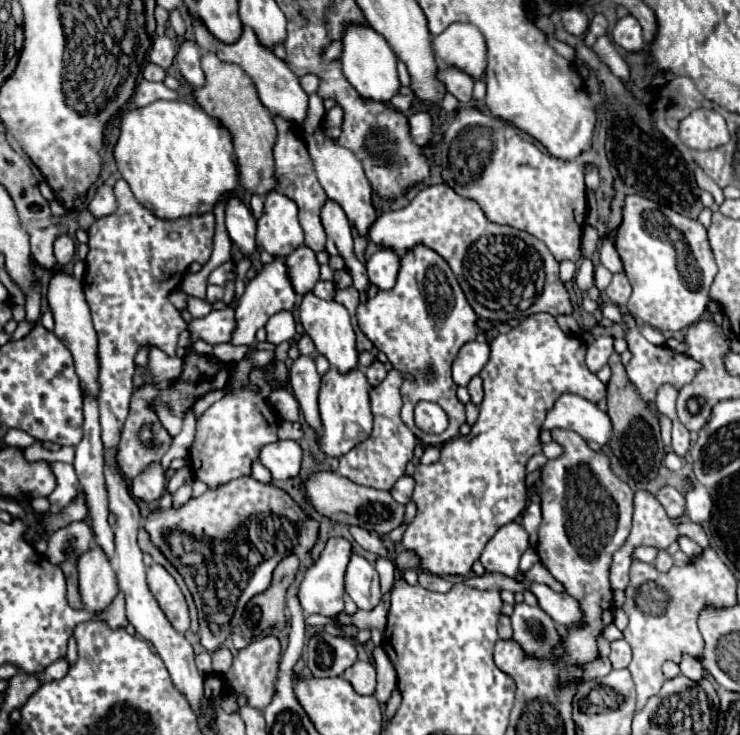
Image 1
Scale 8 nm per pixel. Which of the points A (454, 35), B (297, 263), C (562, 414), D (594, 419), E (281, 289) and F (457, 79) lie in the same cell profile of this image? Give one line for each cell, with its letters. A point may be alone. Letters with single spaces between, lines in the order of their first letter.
A
B
C D
E
F

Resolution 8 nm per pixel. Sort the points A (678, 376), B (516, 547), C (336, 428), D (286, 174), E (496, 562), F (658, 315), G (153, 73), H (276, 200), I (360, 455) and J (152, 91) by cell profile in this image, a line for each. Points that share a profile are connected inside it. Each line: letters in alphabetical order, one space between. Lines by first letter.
A
B E
C
D
F
G
H
I
J

